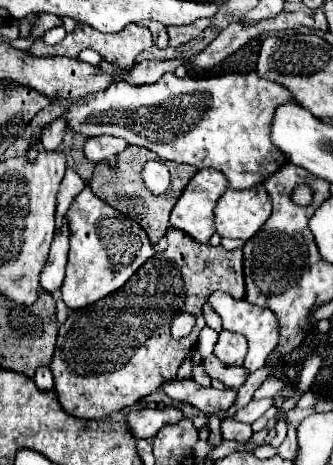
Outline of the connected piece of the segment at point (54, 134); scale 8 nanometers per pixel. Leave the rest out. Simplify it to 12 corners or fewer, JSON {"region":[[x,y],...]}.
{"region":[[56,118],[44,126],[40,144],[58,150],[66,132],[66,120]]}

